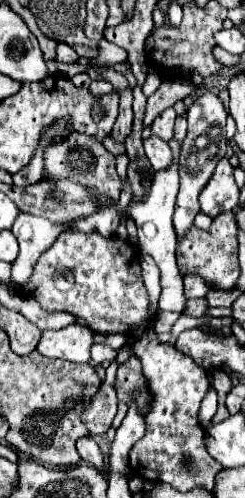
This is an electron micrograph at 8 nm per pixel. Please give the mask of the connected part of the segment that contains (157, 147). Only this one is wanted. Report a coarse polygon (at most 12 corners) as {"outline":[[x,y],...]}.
{"outline":[[151,136],[145,154],[155,172],[173,164],[173,152],[165,140]]}

